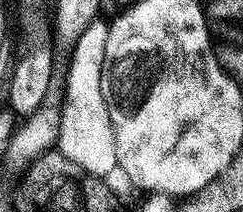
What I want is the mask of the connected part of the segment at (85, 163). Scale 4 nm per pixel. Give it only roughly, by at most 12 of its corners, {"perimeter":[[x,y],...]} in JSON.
{"perimeter":[[108,23],[72,45],[56,151],[102,178],[117,168],[101,93]]}

